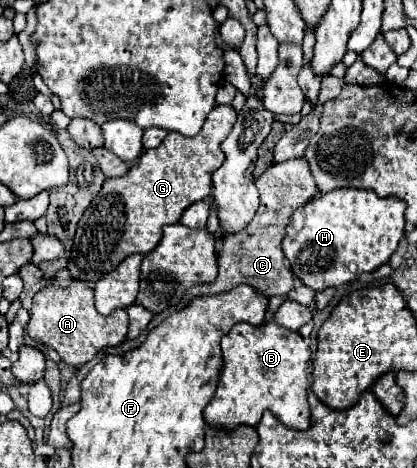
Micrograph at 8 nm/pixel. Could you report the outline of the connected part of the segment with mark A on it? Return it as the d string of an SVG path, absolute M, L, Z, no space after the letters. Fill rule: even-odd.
M73 280L69 288L59 288L49 284L47 288L39 290L33 298L31 318L27 324L27 334L59 352L61 360L69 366L81 368L87 364L99 350L109 346L119 346L127 338L127 312L115 310L111 316L103 318L93 304L93 290L87 288L83 282Z

